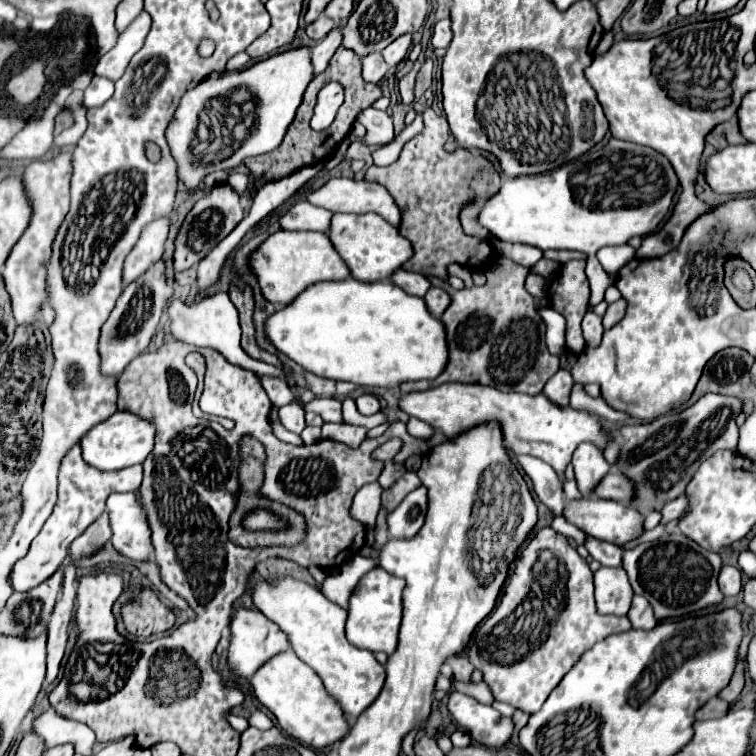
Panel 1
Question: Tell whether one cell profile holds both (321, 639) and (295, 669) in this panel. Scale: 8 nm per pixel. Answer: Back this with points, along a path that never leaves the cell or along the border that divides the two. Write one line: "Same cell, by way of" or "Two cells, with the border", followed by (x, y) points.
Two cells, with the border (292, 649), (305, 664), (313, 668), (323, 681), (328, 695), (333, 695), (339, 703)

